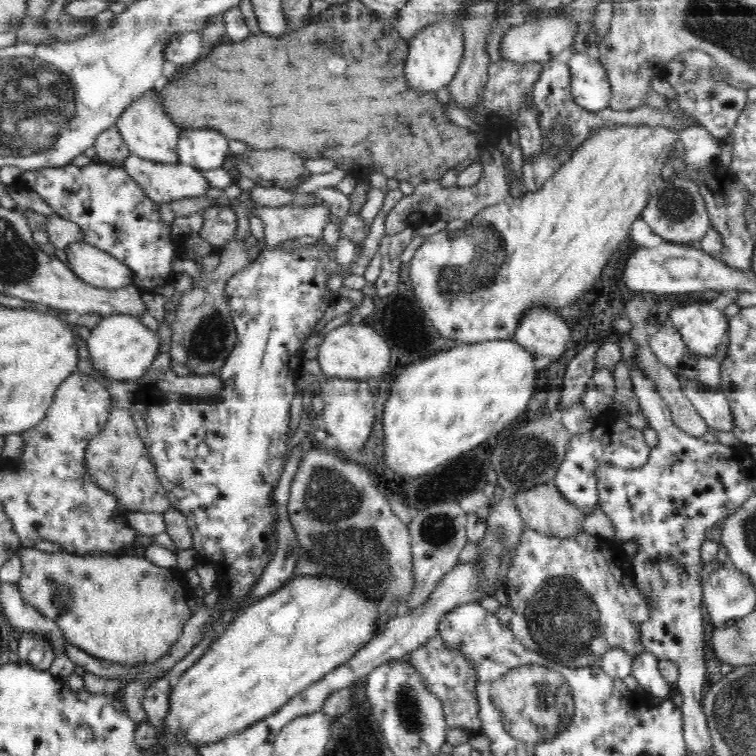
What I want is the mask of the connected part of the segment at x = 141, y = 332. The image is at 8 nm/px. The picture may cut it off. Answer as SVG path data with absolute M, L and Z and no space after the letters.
M114 314L102 320L85 336L90 362L97 374L118 382L139 382L146 374L155 356L158 356L160 339L156 331L148 329L135 316Z

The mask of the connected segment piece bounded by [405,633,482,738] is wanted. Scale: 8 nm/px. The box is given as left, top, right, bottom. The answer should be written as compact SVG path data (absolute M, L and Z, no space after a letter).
M440 633L405 655L405 660L422 677L424 687L442 703L447 728L463 728L469 738L478 732L482 733L482 721L478 712L480 705L476 695L478 675L472 667L472 661L468 661L462 652L448 647Z

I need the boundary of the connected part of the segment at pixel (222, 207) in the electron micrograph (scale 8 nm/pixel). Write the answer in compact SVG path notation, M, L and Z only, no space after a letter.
M226 204L214 205L203 210L203 225L200 236L217 249L228 242L236 232L236 214Z

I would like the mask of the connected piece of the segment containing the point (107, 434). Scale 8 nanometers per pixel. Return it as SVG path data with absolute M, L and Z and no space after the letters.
M117 407L112 410L104 430L90 440L85 456L86 469L92 481L115 496L126 510L164 513L170 508L165 488L160 483L147 446L140 439L139 429L130 410Z

